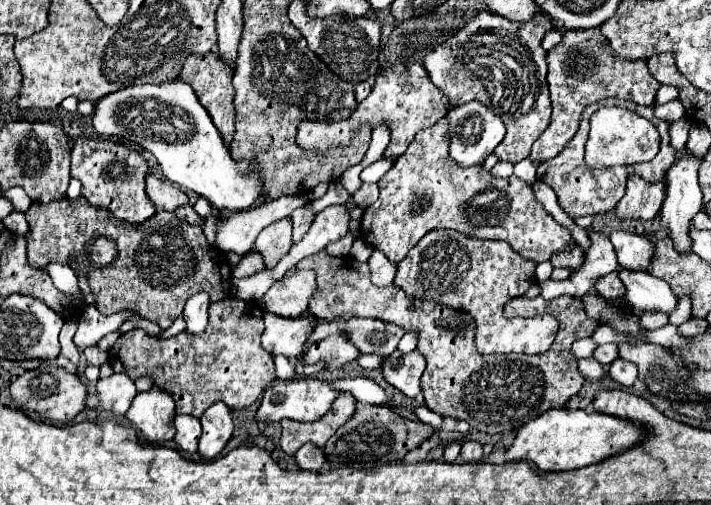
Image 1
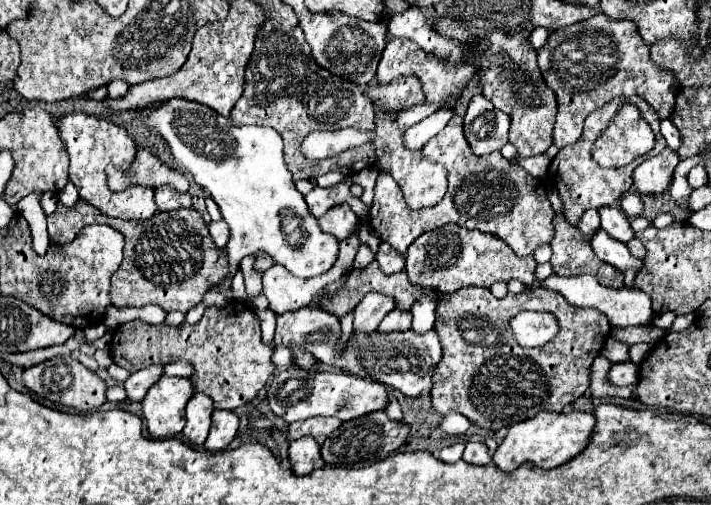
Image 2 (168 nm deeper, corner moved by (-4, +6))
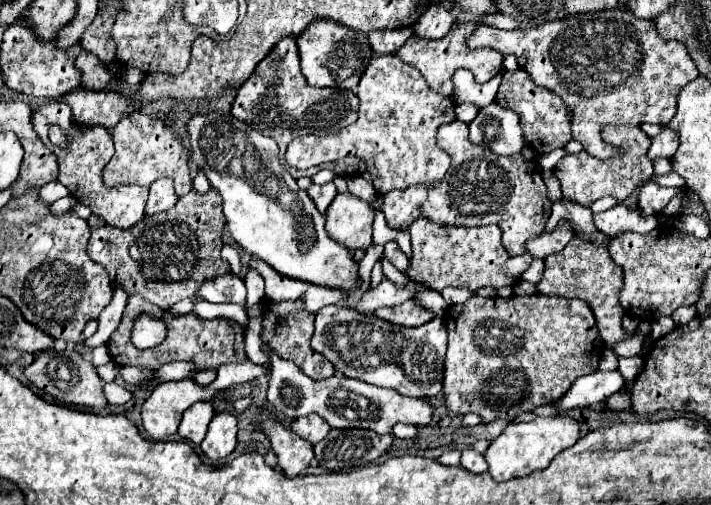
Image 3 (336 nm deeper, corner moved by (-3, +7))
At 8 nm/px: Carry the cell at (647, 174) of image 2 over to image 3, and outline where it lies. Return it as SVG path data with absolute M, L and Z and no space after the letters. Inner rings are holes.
M664 126L664 130L652 138L652 146L648 150L648 158L654 162L656 158L672 158L672 154L676 154L678 150L678 134L674 130L670 130L668 126Z

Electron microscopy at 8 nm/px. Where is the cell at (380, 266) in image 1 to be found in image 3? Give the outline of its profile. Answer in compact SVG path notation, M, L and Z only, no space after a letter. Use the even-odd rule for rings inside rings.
M388 242L388 244L384 246L384 258L390 260L400 272L404 272L404 270L408 268L408 256L398 248L396 242Z

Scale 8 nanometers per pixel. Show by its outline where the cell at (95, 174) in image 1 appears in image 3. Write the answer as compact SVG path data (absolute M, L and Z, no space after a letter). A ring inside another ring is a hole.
M50 102L46 106L40 106L34 116L32 116L32 124L34 130L38 132L38 136L42 138L42 142L46 144L46 148L58 156L58 182L62 182L64 186L68 186L70 194L82 200L82 204L90 206L92 214L100 216L104 222L108 222L110 226L116 228L130 228L136 222L140 222L146 216L146 200L148 200L148 188L140 188L140 186L120 186L120 188L112 188L108 190L102 184L102 168L108 164L108 160L114 156L114 142L112 142L112 134L104 128L104 126L76 126L76 122L72 122L72 108L64 102ZM52 124L58 124L64 134L68 134L68 146L52 146L50 138L48 138L48 128Z

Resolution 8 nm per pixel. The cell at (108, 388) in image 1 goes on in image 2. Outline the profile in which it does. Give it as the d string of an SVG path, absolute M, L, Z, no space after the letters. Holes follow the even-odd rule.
M151 365L151 367L145 367L137 373L133 373L127 381L125 381L125 391L127 391L127 397L131 401L141 401L147 391L161 379L163 375L163 367L161 365Z

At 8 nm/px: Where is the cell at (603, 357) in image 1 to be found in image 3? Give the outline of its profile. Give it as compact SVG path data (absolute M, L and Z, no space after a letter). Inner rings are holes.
M618 358L618 370L626 380L634 380L642 372L640 358Z

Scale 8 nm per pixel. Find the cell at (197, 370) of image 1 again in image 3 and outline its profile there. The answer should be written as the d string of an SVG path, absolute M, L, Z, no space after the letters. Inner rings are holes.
M134 294L128 298L122 322L116 330L116 334L112 334L112 338L108 340L108 350L112 360L118 366L148 366L148 368L158 368L166 362L172 360L186 360L186 362L194 362L200 370L216 370L222 364L232 364L232 362L244 362L248 360L246 356L246 348L244 348L244 330L240 324L232 322L228 324L228 318L214 318L214 320L202 320L194 314L184 314L184 316L170 316L170 318L162 318L162 308L146 302L142 296ZM148 312L154 318L160 318L168 332L164 342L160 344L160 348L148 348L148 350L140 350L132 344L130 336L132 336L132 328L134 328L134 320L142 314Z

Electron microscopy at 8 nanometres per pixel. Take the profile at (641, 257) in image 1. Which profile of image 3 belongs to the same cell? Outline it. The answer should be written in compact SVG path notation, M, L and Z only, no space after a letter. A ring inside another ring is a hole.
M616 204L614 208L610 208L606 212L594 214L594 222L596 222L600 232L604 232L604 234L608 234L612 238L620 236L620 234L624 234L628 230L646 234L646 232L650 232L650 230L654 230L658 226L656 218L644 218L638 210L630 210L624 204Z

